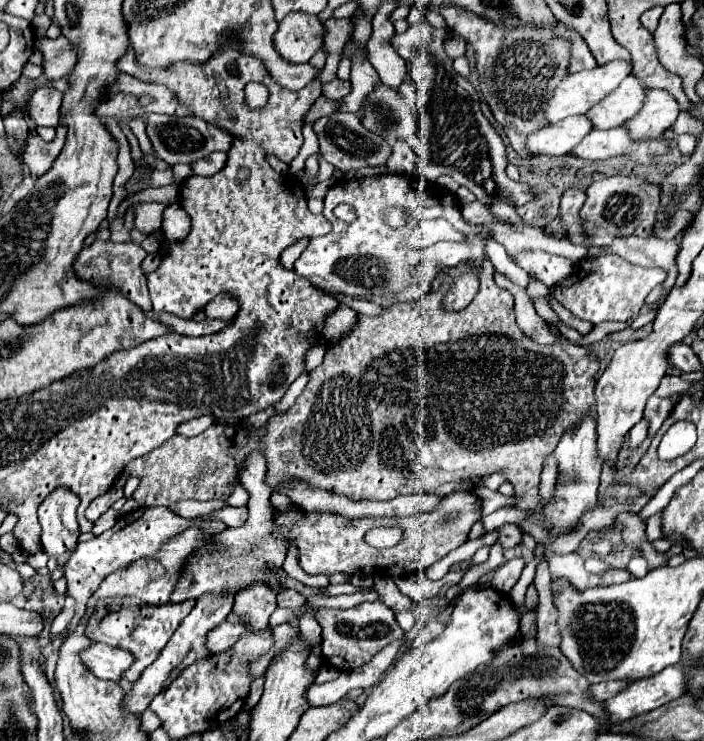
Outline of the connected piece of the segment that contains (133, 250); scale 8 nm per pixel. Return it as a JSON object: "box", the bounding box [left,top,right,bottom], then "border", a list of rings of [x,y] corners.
{"box":[73,242,151,310],"border":[[[93,242],[89,248],[83,248],[73,264],[75,274],[83,282],[93,282],[93,284],[115,284],[131,302],[139,304],[143,310],[151,310],[151,299],[149,288],[147,288],[147,276],[141,270],[141,264],[148,253],[133,242]]]}

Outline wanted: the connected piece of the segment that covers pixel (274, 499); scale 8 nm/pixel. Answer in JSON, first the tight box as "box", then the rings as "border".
{"box":[270,490,299,510],"border":[[[274,490],[271,493],[270,502],[272,506],[279,510],[284,510],[287,508],[299,509],[297,505],[295,505],[294,507],[293,502],[290,500],[288,496],[285,496],[285,494],[281,494],[279,492],[275,492]]]}

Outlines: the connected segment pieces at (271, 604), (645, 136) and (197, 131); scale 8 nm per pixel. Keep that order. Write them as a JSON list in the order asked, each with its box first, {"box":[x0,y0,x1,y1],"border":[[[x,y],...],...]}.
[{"box":[233,586,275,632],"border":[[[255,586],[255,590],[239,594],[233,604],[235,616],[241,616],[253,632],[263,632],[269,628],[269,616],[275,608],[275,592],[267,590],[267,586]]]},{"box":[625,90,679,142],"border":[[[649,90],[643,108],[625,122],[625,128],[635,142],[655,140],[659,134],[673,126],[677,116],[679,106],[675,106],[675,98],[671,98],[671,94],[665,90]]]},{"box":[147,114,233,166],"border":[[[149,114],[147,134],[153,142],[155,154],[171,166],[175,166],[177,162],[187,162],[187,164],[197,162],[199,158],[215,150],[227,152],[233,144],[233,136],[227,130],[221,130],[201,118],[175,118],[175,116],[165,116],[165,114]]]}]

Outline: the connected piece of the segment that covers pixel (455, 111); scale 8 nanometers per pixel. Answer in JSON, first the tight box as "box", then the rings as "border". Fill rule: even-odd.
{"box":[389,20,537,206],"border":[[[421,20],[419,24],[411,24],[403,34],[393,34],[389,40],[397,54],[411,62],[411,76],[417,86],[417,112],[421,122],[419,142],[415,146],[417,176],[435,182],[439,176],[449,174],[469,192],[473,192],[485,206],[507,198],[509,192],[515,206],[523,206],[537,196],[537,190],[531,190],[527,184],[513,182],[505,176],[507,158],[503,140],[481,114],[477,90],[467,78],[453,70],[453,60],[443,50],[445,38],[447,30],[433,28],[429,22]]]}

